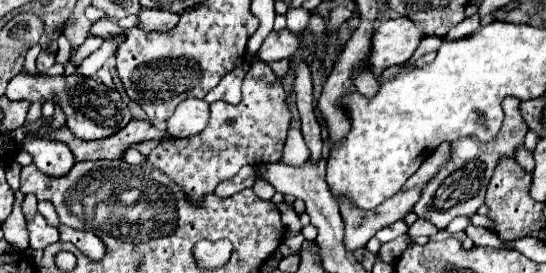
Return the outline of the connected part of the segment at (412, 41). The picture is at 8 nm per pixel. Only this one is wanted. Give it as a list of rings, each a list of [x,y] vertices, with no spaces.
[[[395,18],[395,20],[387,20],[383,22],[375,34],[373,34],[373,48],[371,48],[371,56],[367,60],[367,66],[365,68],[359,68],[353,72],[353,82],[357,86],[357,90],[367,98],[371,100],[375,94],[377,94],[377,86],[379,86],[379,76],[383,74],[385,68],[389,66],[395,66],[395,64],[403,64],[407,62],[413,52],[417,50],[417,46],[421,44],[421,40],[425,38],[425,32],[423,32],[423,26],[417,24],[415,20],[411,18]]]

